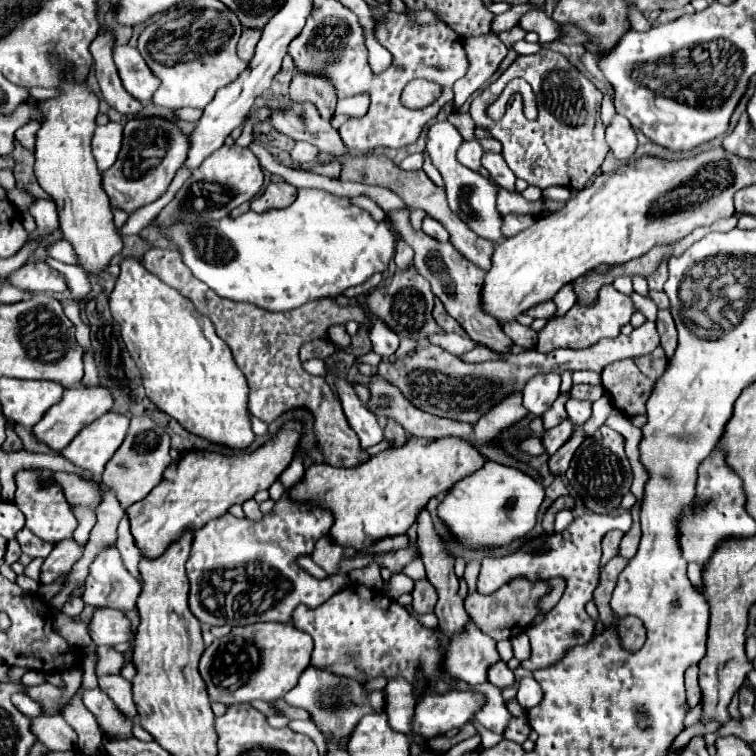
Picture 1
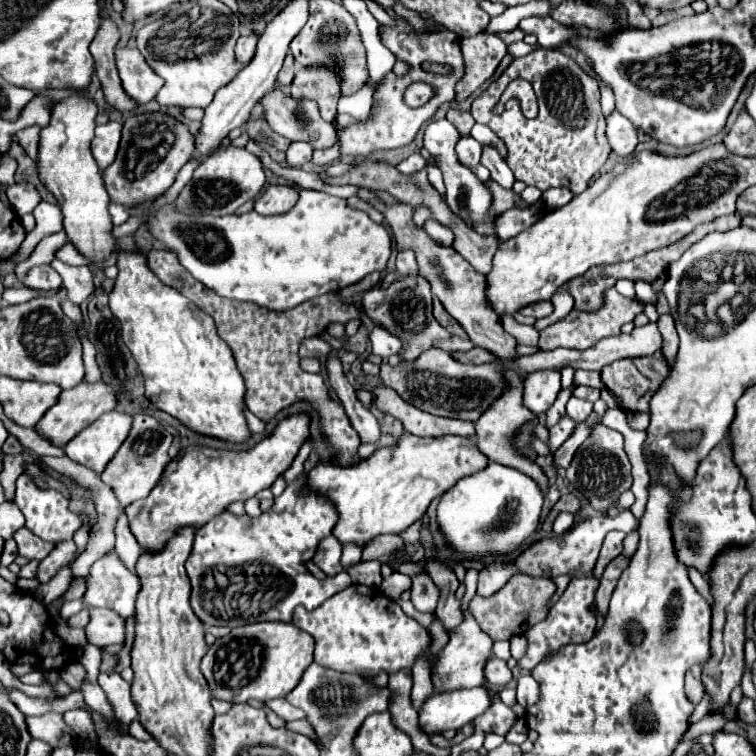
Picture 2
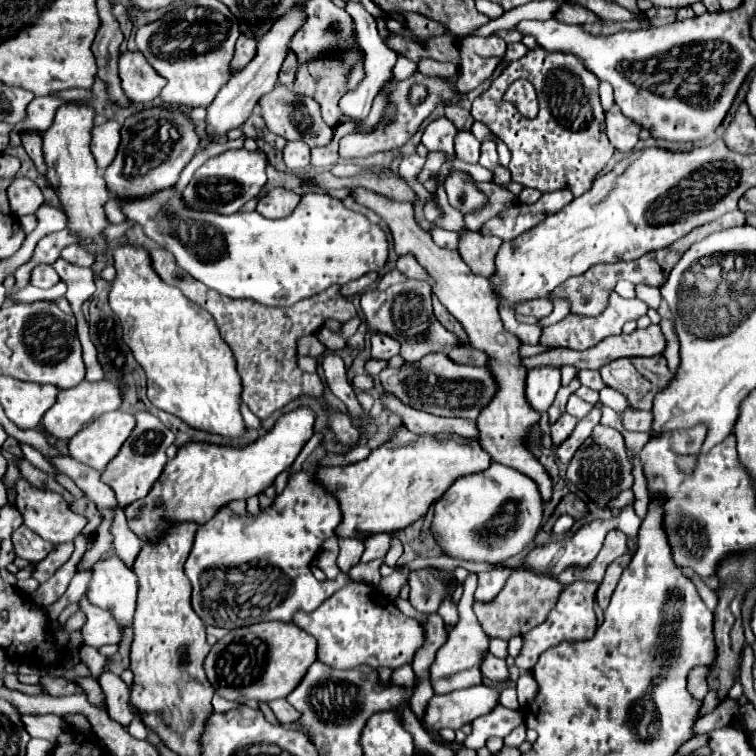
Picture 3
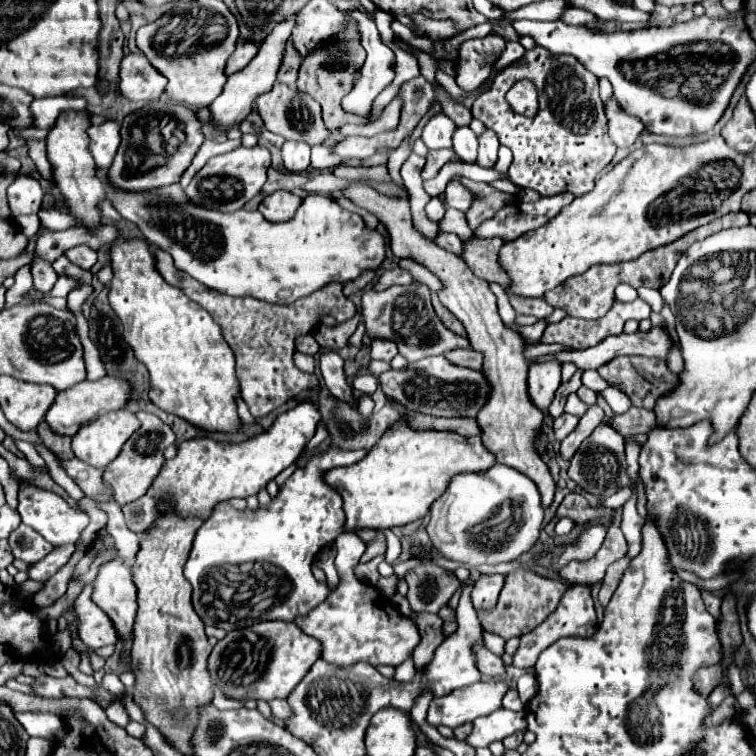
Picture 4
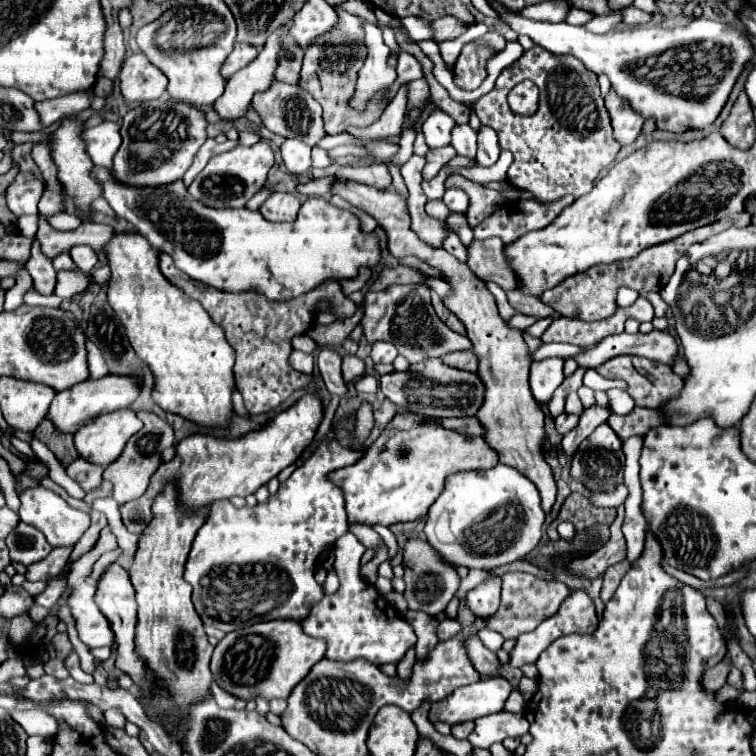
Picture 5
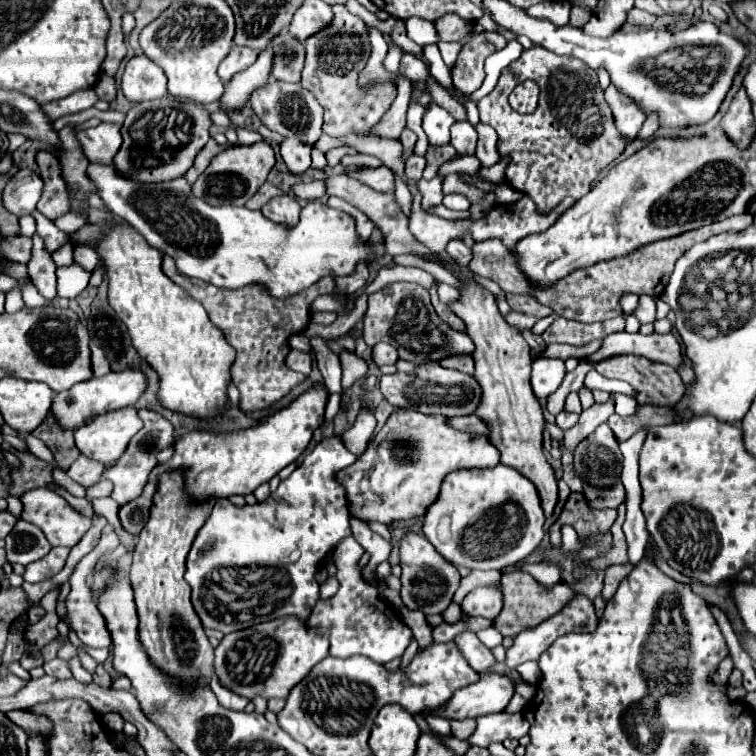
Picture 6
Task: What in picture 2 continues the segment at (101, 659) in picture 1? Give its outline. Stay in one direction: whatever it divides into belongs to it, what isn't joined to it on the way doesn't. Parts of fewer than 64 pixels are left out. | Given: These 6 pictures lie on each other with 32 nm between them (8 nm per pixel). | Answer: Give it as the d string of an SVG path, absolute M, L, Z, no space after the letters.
M102 650L102 664L100 664L100 672L116 672L116 666L118 666L118 656Z

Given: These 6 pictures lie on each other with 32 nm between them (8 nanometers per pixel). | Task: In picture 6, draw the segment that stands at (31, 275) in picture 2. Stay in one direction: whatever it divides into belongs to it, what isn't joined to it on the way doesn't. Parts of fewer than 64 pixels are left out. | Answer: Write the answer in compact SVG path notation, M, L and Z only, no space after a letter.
M34 236L32 246L32 258L28 262L28 274L32 278L32 284L38 288L38 292L46 298L56 296L56 266L52 256L44 250L44 242L40 236Z

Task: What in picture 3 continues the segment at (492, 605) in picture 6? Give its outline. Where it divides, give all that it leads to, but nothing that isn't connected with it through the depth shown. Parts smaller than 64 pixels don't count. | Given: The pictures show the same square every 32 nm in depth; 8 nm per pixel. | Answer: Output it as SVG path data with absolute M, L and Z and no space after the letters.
M492 570L492 572L478 574L478 588L474 598L488 602L492 596L496 596L496 592L500 592L500 588L504 586L504 580L508 580L510 574L512 570Z

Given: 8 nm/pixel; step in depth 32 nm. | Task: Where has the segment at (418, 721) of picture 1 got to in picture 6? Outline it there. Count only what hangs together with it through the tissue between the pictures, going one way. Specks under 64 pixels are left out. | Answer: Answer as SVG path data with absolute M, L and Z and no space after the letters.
M488 672L478 682L454 692L452 700L436 708L432 714L446 720L478 718L494 712L502 712L514 694L514 682L508 676Z

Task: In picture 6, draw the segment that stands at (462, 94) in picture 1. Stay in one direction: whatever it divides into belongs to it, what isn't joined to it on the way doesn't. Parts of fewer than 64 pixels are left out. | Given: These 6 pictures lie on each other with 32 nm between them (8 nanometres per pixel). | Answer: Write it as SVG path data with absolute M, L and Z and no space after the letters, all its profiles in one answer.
M486 32L486 36L482 36L482 38L484 38L484 42L466 44L462 48L462 52L458 54L458 60L452 68L452 80L460 92L474 92L476 88L480 88L480 84L486 76L484 60L494 50L500 50L506 46L506 38L498 32Z

